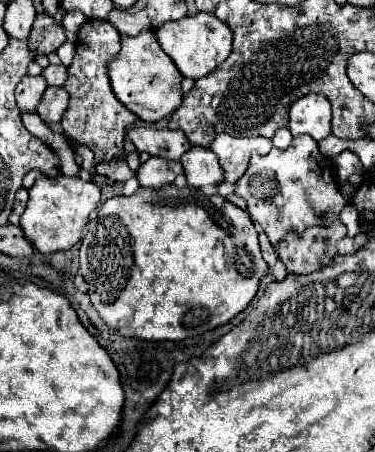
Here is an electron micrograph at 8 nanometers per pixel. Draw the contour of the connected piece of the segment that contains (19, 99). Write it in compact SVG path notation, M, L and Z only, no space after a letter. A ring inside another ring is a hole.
M26 75L18 87L16 87L16 103L22 111L36 111L38 107L38 101L46 89L46 79L40 75L40 77L30 77Z

